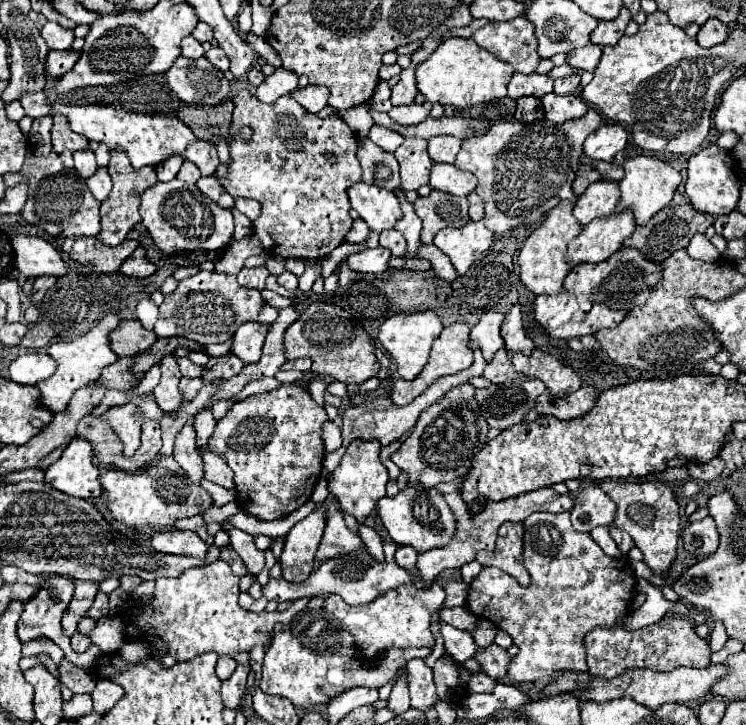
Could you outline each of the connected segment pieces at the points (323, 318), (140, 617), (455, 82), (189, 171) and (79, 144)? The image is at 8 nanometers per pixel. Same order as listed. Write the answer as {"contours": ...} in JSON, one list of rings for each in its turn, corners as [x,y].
{"contours":[[[[314,302],[308,310],[286,330],[284,336],[286,358],[312,358],[312,372],[332,376],[344,384],[362,384],[378,374],[378,360],[374,356],[374,342],[368,338],[364,328],[350,318],[348,312],[334,304]]],[[[222,560],[206,566],[188,568],[178,578],[156,580],[154,598],[146,604],[130,608],[132,616],[124,622],[124,632],[130,638],[148,632],[148,640],[160,636],[170,644],[168,654],[176,656],[180,662],[192,660],[198,654],[214,650],[218,656],[236,656],[238,652],[250,652],[256,642],[268,644],[276,622],[288,624],[298,612],[306,609],[310,597],[296,600],[284,612],[248,612],[238,606],[238,576]]],[[[448,38],[424,64],[416,68],[418,90],[428,102],[450,104],[458,108],[504,98],[512,74],[514,68],[508,62],[502,62],[500,58],[492,56],[488,50],[480,48],[472,38]]],[[[184,160],[182,168],[180,168],[180,172],[178,172],[178,178],[180,178],[180,180],[184,180],[186,184],[196,184],[196,180],[198,180],[200,176],[202,176],[202,174],[200,174],[200,170],[198,170],[192,162]]],[[[54,114],[54,116],[52,116],[52,122],[54,122],[54,124],[52,124],[50,134],[52,134],[52,150],[54,150],[56,154],[62,154],[64,150],[76,152],[76,150],[86,150],[86,148],[90,148],[90,142],[88,142],[84,136],[80,136],[80,134],[76,134],[76,132],[70,130],[66,116]]]]}

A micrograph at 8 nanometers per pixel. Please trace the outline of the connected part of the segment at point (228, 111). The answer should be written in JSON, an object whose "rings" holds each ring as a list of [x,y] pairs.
{"rings":[[[226,100],[218,106],[206,106],[206,104],[182,104],[176,112],[176,116],[200,138],[212,142],[214,136],[222,136],[230,140],[228,130],[232,122],[234,102]]]}

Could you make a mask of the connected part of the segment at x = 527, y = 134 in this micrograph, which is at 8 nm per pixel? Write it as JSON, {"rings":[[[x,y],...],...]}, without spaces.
{"rings":[[[590,108],[582,120],[566,120],[564,124],[548,124],[548,120],[522,124],[522,122],[496,122],[490,126],[488,134],[472,136],[462,142],[462,148],[456,156],[456,168],[468,170],[478,178],[476,192],[482,196],[486,204],[484,224],[496,232],[504,234],[520,224],[534,224],[544,218],[560,200],[576,202],[576,194],[572,192],[572,182],[580,168],[580,158],[584,154],[584,140],[602,124],[602,116],[598,110]]]}

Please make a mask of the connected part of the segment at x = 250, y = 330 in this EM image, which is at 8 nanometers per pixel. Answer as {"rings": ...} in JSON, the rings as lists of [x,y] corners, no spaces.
{"rings":[[[258,322],[242,324],[234,334],[230,354],[238,356],[244,364],[258,362],[262,356],[262,344],[264,344],[264,336],[266,336],[268,328],[270,326],[262,326]]]}

